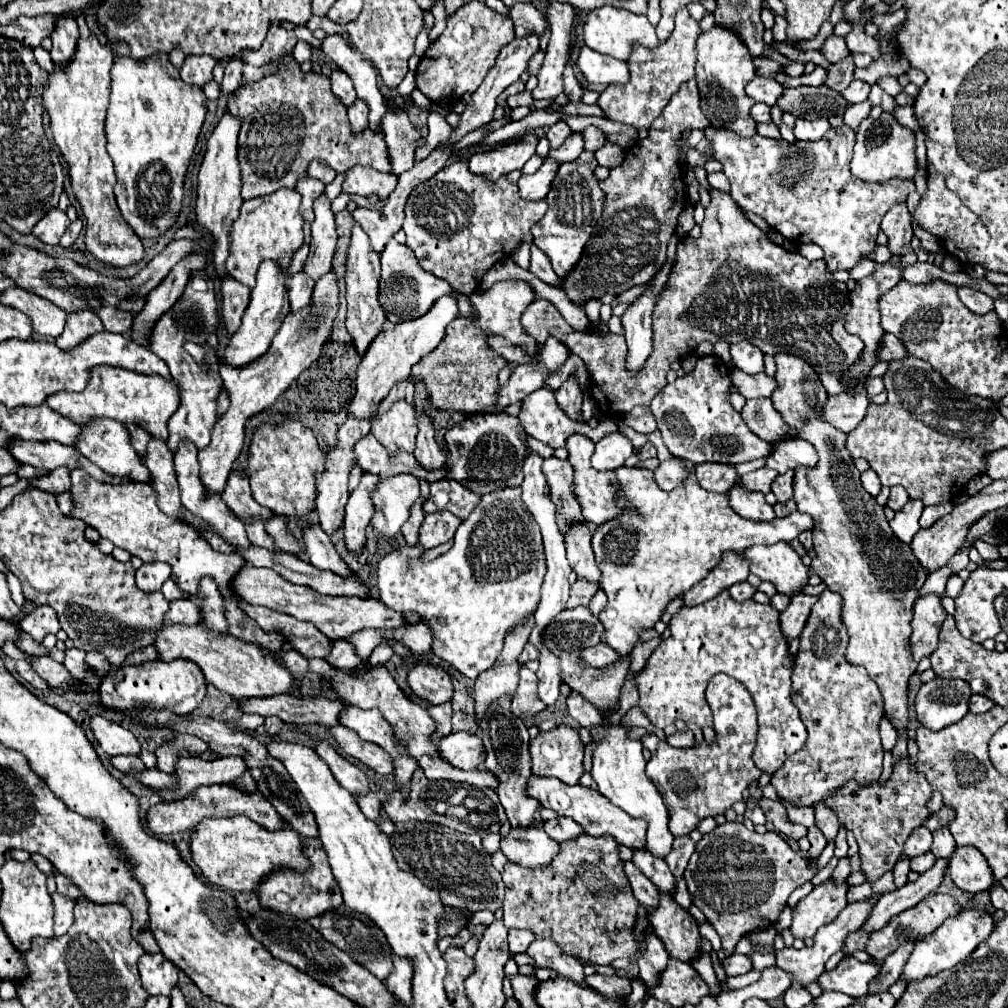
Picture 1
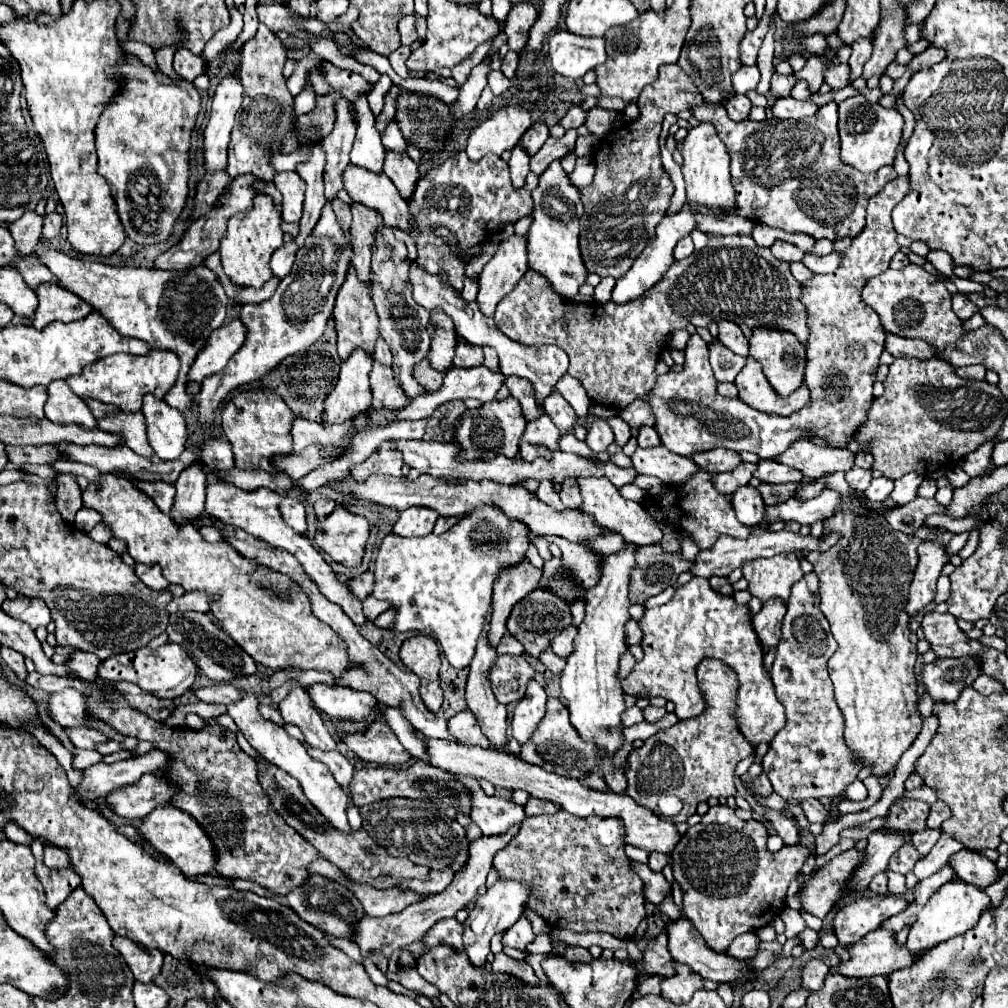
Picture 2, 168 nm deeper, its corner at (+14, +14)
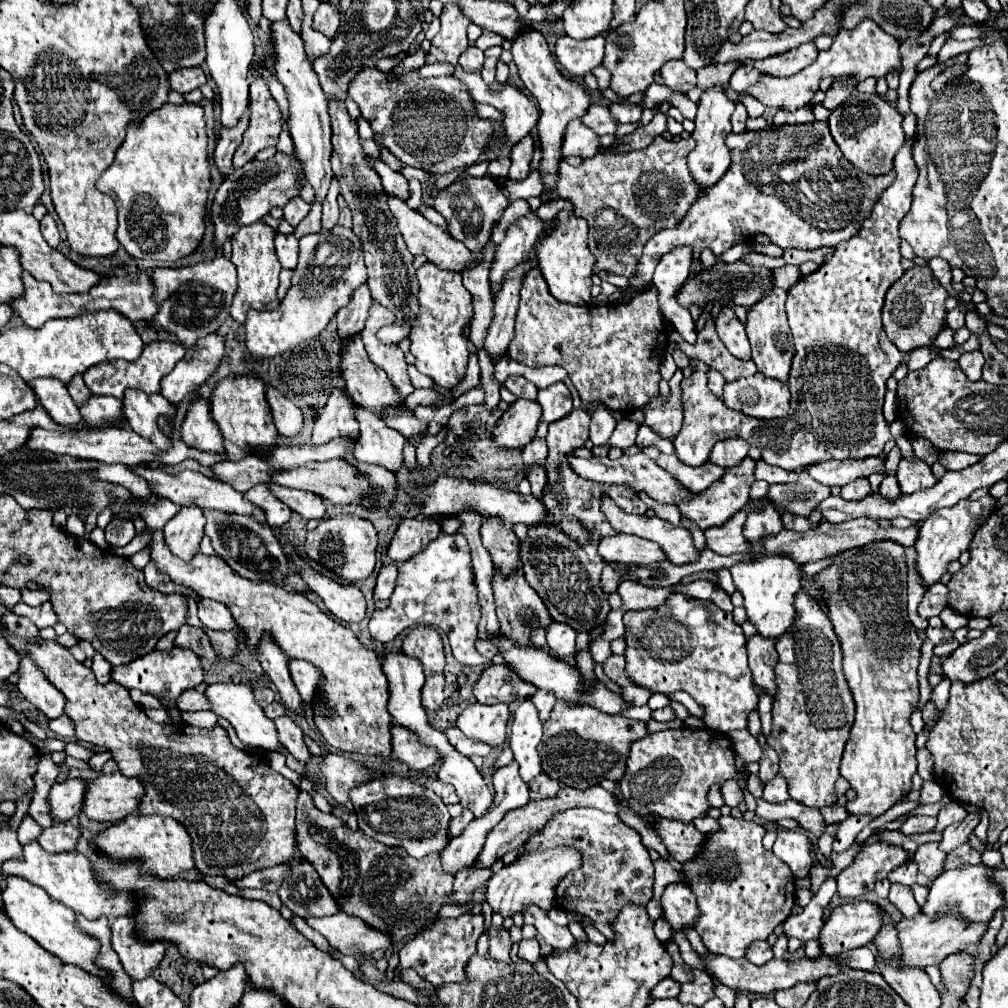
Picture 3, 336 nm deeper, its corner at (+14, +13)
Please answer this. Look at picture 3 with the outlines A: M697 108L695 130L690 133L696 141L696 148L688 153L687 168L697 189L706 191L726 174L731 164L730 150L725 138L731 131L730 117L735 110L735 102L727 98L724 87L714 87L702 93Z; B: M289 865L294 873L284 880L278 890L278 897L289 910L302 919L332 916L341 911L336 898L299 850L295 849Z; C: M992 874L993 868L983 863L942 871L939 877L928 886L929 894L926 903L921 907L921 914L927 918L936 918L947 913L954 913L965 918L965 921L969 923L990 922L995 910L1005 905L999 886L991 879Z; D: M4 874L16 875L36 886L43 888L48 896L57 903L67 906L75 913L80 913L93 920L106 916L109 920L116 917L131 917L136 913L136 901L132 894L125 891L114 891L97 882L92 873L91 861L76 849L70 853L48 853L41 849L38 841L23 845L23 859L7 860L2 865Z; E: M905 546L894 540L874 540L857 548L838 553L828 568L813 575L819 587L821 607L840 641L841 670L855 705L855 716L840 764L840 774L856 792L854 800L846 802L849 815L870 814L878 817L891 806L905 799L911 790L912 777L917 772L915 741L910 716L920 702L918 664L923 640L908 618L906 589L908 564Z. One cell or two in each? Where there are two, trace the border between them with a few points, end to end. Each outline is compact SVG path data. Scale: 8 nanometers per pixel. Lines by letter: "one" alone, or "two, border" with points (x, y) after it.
A: one
B: one
C: one
D: one
E: one

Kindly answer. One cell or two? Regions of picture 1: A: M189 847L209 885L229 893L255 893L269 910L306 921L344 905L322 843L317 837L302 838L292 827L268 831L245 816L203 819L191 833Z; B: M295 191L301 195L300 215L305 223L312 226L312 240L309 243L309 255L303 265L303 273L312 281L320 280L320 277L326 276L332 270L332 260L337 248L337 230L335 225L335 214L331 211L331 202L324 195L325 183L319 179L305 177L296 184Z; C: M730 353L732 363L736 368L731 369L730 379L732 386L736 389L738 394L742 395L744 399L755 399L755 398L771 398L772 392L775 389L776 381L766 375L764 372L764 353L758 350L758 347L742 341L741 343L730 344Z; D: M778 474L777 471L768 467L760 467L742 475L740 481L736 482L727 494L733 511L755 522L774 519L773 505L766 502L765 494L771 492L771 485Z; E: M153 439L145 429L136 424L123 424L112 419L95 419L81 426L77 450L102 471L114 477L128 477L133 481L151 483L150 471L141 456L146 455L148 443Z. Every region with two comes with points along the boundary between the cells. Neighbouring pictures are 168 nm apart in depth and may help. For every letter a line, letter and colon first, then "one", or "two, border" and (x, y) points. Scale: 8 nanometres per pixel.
A: two, border (304, 838), (303, 850), (310, 862), (306, 872), (277, 870), (257, 887), (256, 892)
B: two, border (323, 194), (312, 206), (314, 217), (310, 223)
C: two, border (736, 368), (748, 374), (763, 372)
D: two, border (740, 480), (741, 484), (747, 489), (760, 490), (764, 494)
E: two, border (125, 424), (124, 426), (129, 432), (133, 448), (140, 456)

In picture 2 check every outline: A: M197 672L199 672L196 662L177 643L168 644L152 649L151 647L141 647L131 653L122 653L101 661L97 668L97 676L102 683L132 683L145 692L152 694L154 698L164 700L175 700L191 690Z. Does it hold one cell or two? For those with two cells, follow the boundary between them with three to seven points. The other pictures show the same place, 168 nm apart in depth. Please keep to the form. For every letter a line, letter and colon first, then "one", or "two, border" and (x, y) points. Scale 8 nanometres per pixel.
A: one

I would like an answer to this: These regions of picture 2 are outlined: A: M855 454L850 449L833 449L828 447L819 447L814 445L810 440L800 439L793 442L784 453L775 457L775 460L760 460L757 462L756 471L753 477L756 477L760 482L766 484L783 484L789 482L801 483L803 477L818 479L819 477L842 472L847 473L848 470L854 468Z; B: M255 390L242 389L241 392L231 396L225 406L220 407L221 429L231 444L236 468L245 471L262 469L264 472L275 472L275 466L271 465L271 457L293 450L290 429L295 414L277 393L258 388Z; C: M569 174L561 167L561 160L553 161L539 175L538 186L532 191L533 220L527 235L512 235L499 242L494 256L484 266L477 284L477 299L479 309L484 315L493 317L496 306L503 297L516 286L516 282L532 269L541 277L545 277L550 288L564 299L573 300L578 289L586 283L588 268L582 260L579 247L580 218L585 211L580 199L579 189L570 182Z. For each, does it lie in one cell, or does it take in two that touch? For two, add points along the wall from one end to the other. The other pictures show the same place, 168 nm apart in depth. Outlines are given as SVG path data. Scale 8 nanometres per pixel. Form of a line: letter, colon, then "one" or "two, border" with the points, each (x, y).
A: two, border (774, 460), (796, 468), (803, 476)
B: one
C: two, border (527, 235), (525, 247), (529, 267)

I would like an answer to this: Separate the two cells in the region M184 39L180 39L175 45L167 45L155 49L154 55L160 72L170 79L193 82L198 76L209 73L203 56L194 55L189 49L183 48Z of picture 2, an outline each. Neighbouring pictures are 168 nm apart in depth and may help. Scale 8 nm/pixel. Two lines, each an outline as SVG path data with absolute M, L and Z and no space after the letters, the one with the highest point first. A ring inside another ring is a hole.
M180 39L175 45L167 45L155 49L154 55L158 68L160 69L160 72L163 72L170 77L170 79L178 80L180 78L173 69L173 60L174 54L176 54L176 51L183 46L183 42L184 39Z
M179 48L174 54L173 69L185 81L193 82L198 76L209 73L206 67L209 64L205 62L203 56L194 55L189 49Z

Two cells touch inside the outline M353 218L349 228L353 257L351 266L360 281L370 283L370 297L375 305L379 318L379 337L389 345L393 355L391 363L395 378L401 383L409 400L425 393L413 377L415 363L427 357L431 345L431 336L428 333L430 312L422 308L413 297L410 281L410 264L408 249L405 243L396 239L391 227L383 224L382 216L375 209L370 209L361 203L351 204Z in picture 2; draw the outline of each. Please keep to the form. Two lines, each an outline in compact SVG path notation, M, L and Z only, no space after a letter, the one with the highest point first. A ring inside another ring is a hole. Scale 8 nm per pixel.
M361 203L351 204L353 218L349 228L353 257L351 266L360 281L371 282L371 245L380 225L383 224L382 216L375 209L370 209Z
M380 225L371 245L371 282L370 297L375 305L379 318L379 337L389 345L393 355L391 363L395 378L401 383L409 400L425 393L413 377L415 363L427 357L431 345L431 336L428 333L428 324L431 319L430 312L422 308L413 297L412 283L410 281L410 264L408 249L405 243L396 239L391 227Z

